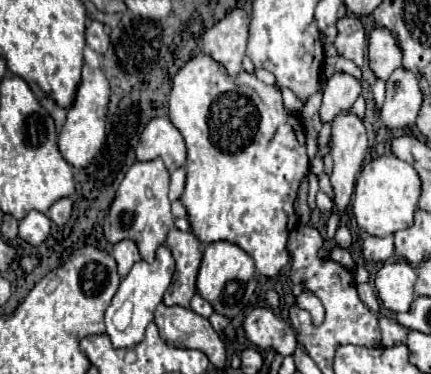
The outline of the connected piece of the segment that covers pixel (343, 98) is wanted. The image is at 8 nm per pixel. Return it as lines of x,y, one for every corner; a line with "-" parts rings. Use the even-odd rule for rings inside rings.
333,74
323,88
321,120
333,122
337,114
347,112
361,94
361,82
349,74

